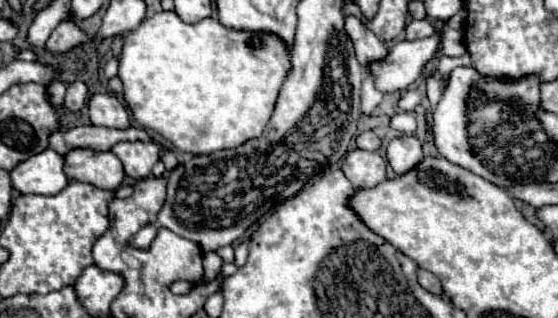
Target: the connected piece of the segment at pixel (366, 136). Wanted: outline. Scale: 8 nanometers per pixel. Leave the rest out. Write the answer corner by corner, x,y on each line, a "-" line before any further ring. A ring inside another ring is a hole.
364,131
356,137
356,145
358,149
366,149
366,151
376,151
380,147
380,139
376,137
376,133
372,131

